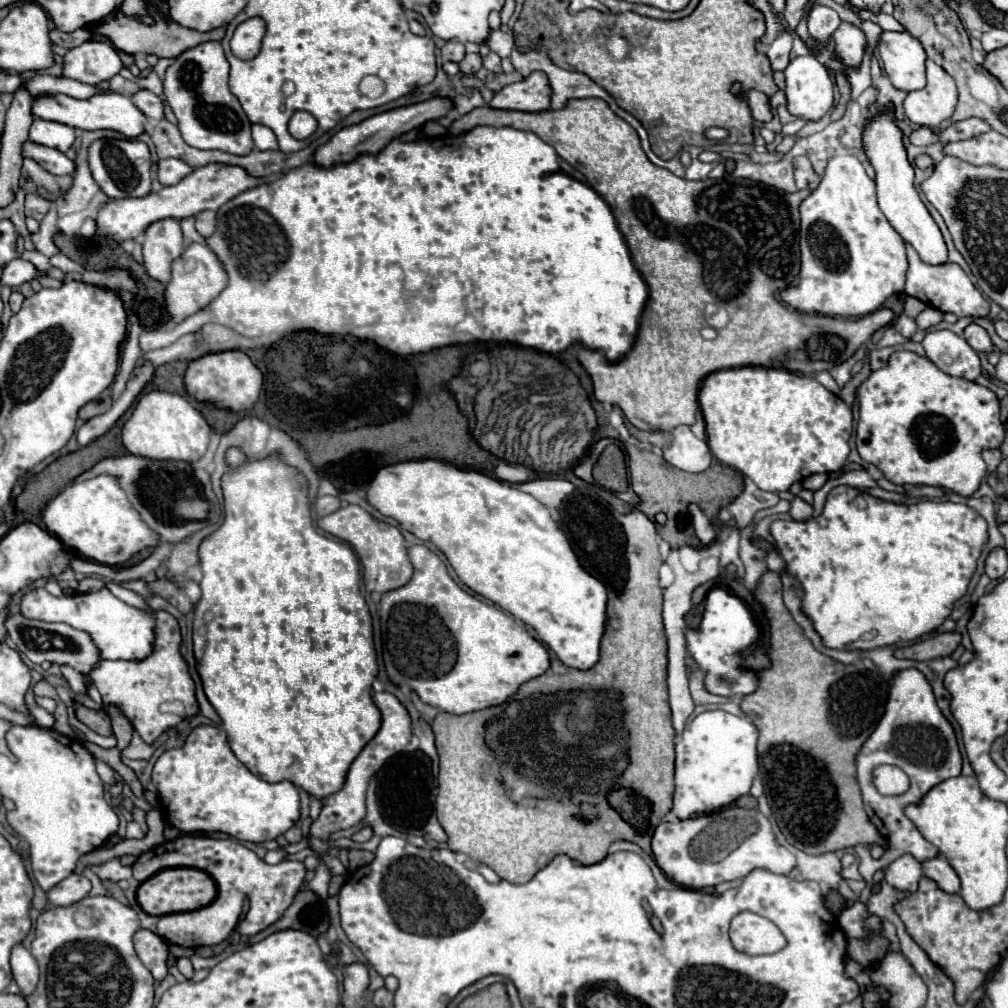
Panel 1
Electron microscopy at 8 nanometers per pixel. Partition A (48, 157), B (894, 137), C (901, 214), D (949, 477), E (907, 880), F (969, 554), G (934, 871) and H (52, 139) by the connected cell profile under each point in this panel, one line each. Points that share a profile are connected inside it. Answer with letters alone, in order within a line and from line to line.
A
B C
D
E
F
G
H

